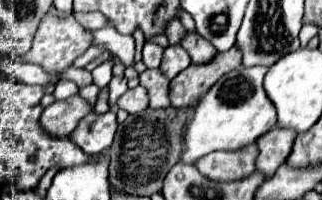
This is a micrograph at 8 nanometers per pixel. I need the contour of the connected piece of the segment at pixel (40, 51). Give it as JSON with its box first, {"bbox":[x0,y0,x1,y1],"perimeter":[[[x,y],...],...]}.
{"bbox":[22,16,90,82],"perimeter":[[[44,16],[40,26],[38,26],[38,32],[34,36],[34,42],[32,42],[32,48],[30,52],[26,52],[22,58],[24,62],[32,62],[32,64],[40,64],[42,68],[46,68],[46,72],[50,74],[50,78],[56,82],[58,80],[58,72],[66,70],[80,54],[84,54],[90,46],[90,30],[82,28],[74,16],[66,16],[66,18],[60,18],[60,16]]]}

